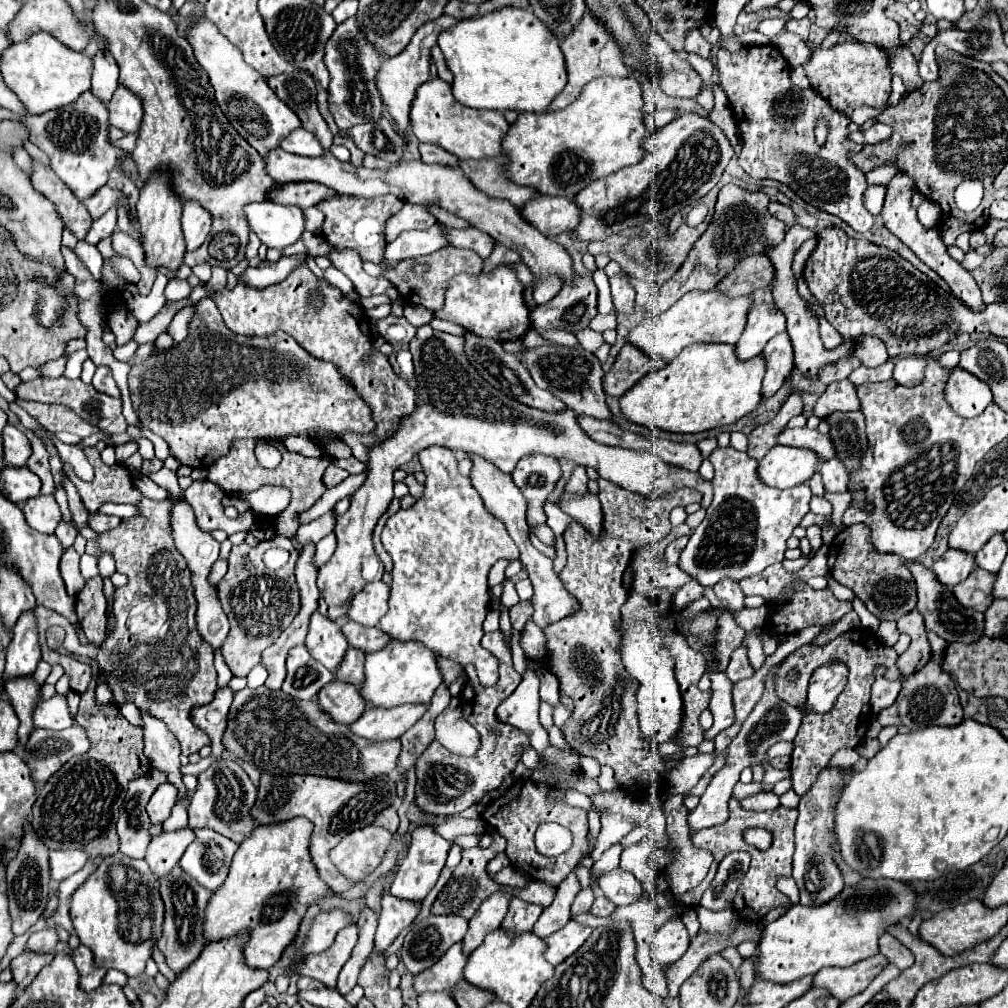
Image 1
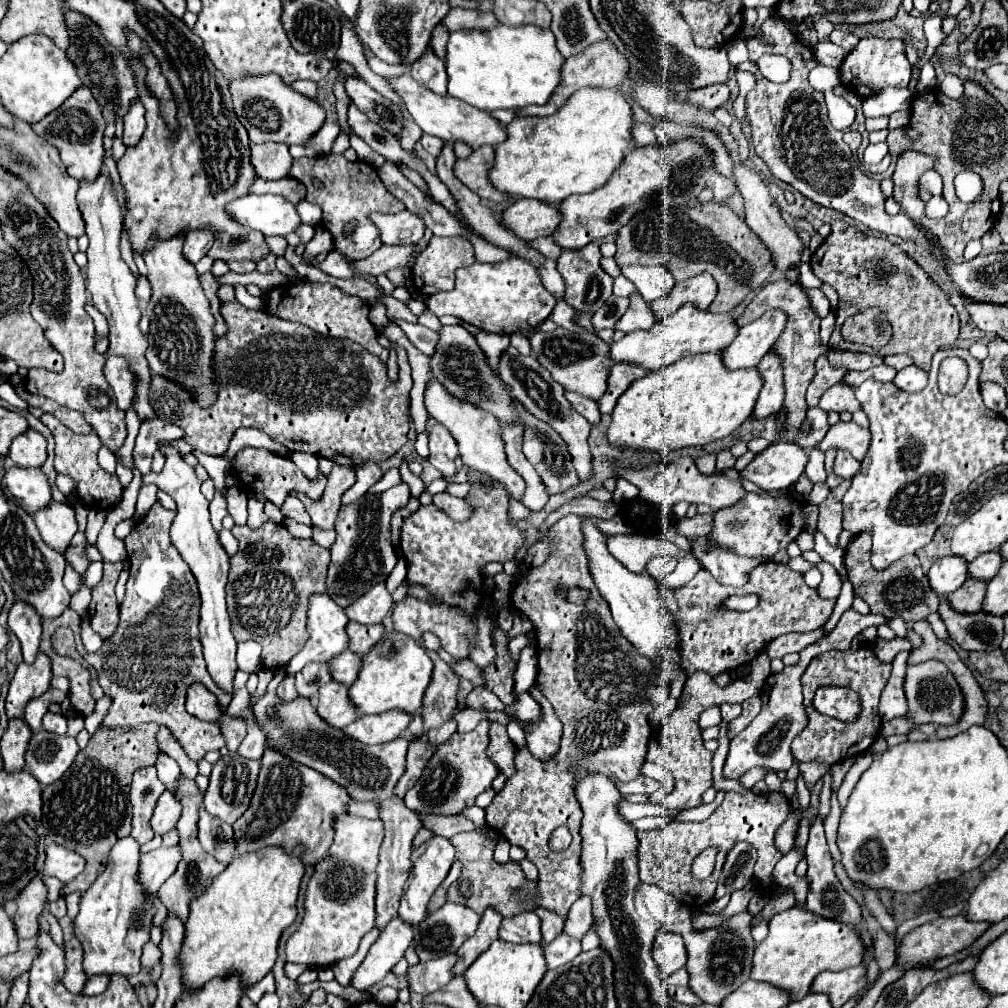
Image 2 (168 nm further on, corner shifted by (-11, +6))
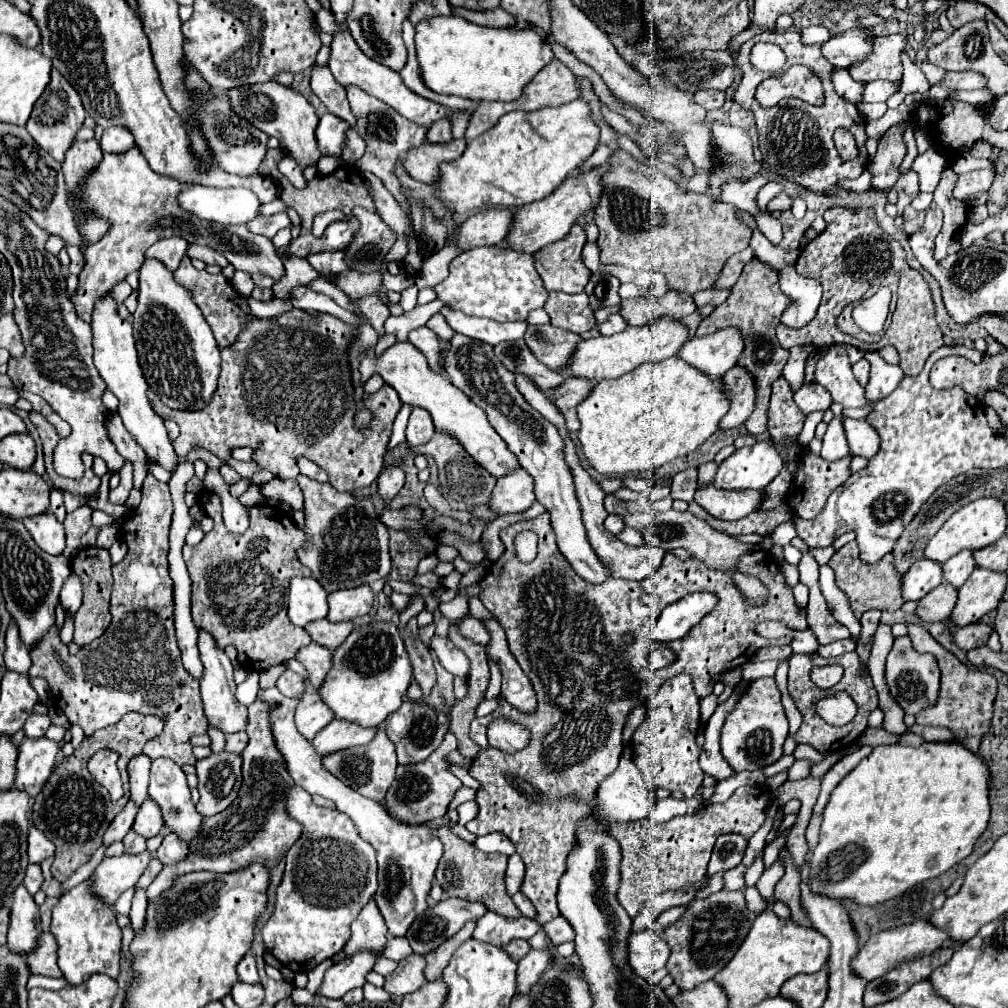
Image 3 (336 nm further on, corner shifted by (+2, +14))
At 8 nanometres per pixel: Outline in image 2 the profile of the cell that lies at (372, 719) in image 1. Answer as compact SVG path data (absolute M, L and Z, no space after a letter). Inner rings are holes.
M390 710L378 716L360 716L350 726L342 728L342 732L362 744L384 744L398 738L410 724L412 716L402 710Z

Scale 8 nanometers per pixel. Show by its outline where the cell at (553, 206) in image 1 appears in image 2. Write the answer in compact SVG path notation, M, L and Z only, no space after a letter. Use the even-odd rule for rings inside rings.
M520 198L500 214L500 224L520 240L530 242L540 236L552 236L560 220L558 216L556 206Z

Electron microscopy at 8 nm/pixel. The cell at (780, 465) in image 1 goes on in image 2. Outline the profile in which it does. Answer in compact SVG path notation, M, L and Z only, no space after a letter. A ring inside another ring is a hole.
M792 442L770 444L764 452L754 456L754 460L742 470L742 478L754 482L764 490L784 490L790 488L808 464L806 450Z

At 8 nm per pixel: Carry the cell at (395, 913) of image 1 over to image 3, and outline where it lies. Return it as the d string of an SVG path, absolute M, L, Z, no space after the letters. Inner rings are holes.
M363 950L363 952L347 956L341 962L335 962L325 972L325 980L323 980L321 988L317 990L317 994L339 1000L345 992L349 992L353 988L361 988L367 982L365 976L373 970L379 956L381 956L379 952Z

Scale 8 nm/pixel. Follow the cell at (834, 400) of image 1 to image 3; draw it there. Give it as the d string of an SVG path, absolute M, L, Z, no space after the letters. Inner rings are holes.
M821 384L803 386L801 390L795 392L793 398L795 398L797 406L799 406L805 414L809 414L809 412L813 412L813 410L827 410L827 408L833 404L829 390L825 390Z

